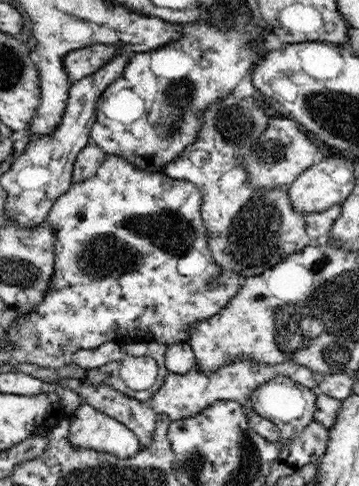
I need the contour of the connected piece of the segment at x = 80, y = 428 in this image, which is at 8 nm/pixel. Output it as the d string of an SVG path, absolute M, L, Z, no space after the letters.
M83 404L70 418L73 446L100 449L120 458L134 457L141 449L137 434L92 406Z

